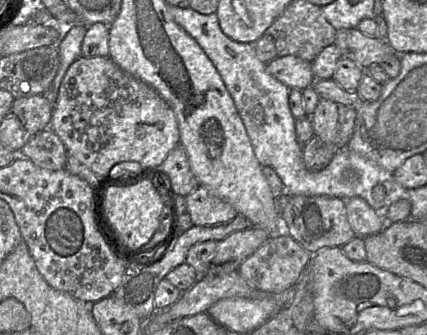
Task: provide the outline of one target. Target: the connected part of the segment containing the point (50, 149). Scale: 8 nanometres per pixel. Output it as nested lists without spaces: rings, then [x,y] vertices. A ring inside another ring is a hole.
[[[50,128],[33,135],[16,154],[49,170],[64,169],[67,160],[67,150],[63,142]]]

